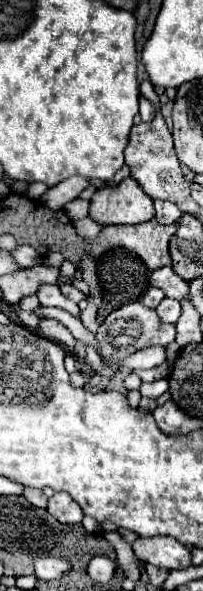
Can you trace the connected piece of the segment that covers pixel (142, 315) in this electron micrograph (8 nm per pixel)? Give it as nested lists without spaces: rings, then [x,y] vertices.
[[[128,303],[118,309],[114,309],[98,327],[96,331],[96,341],[98,341],[98,351],[100,357],[104,357],[112,371],[120,369],[120,361],[126,359],[128,355],[146,349],[150,345],[170,345],[176,337],[176,327],[174,325],[162,325],[156,311],[148,309],[140,303]]]

